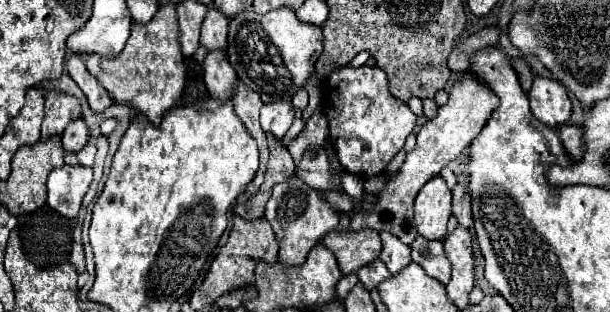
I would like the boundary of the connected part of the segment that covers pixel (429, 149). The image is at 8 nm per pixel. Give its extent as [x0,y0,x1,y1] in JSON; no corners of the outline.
[350,72,500,244]

